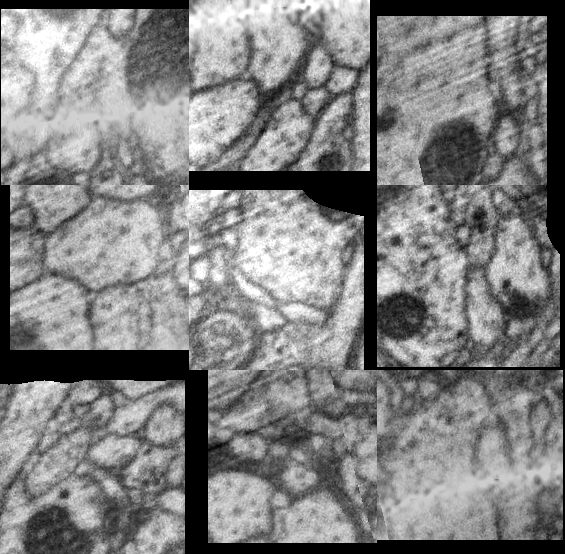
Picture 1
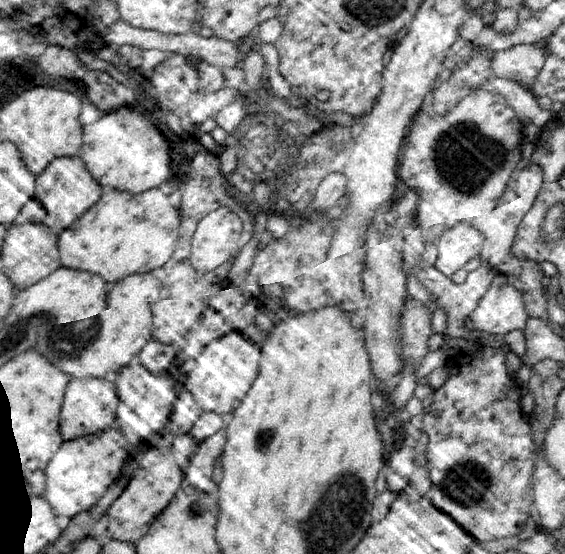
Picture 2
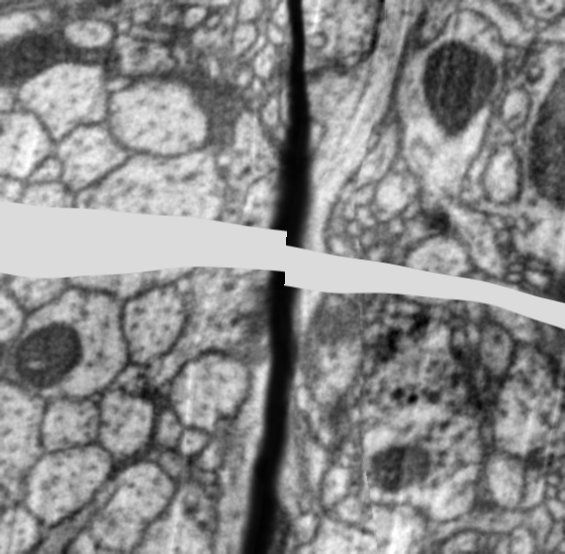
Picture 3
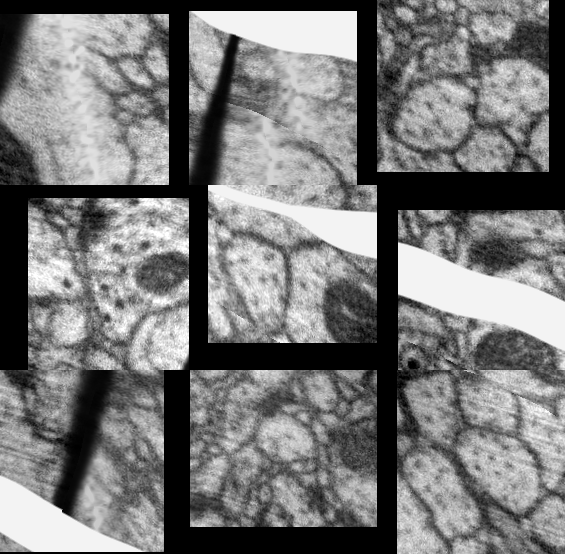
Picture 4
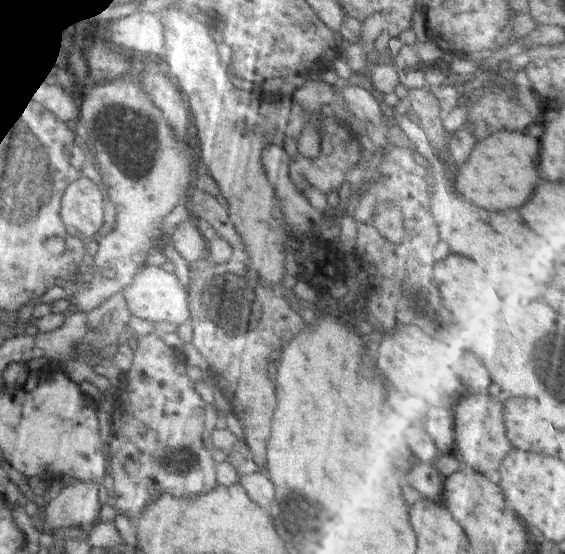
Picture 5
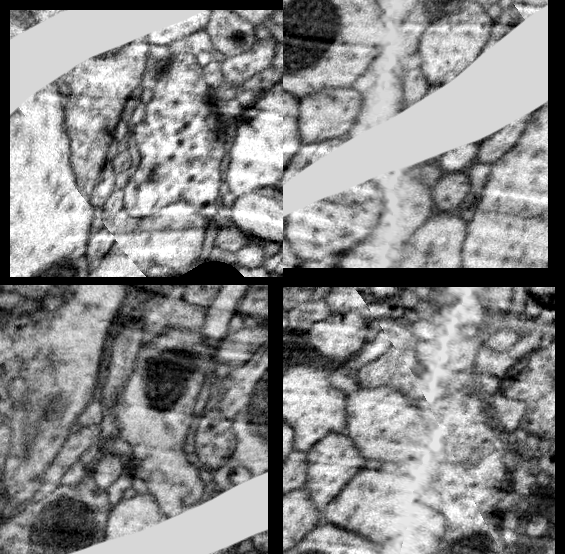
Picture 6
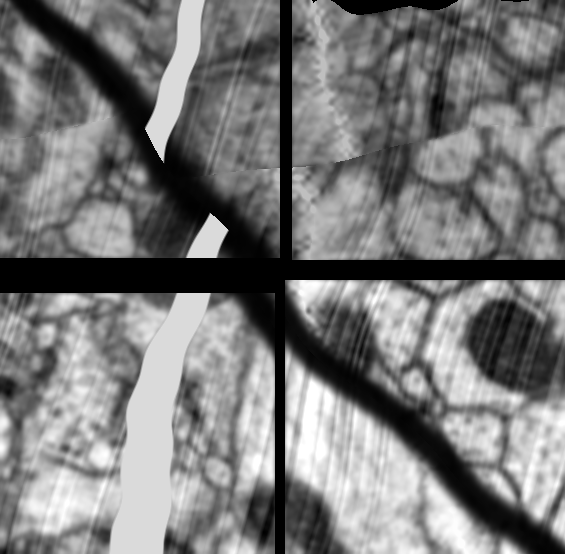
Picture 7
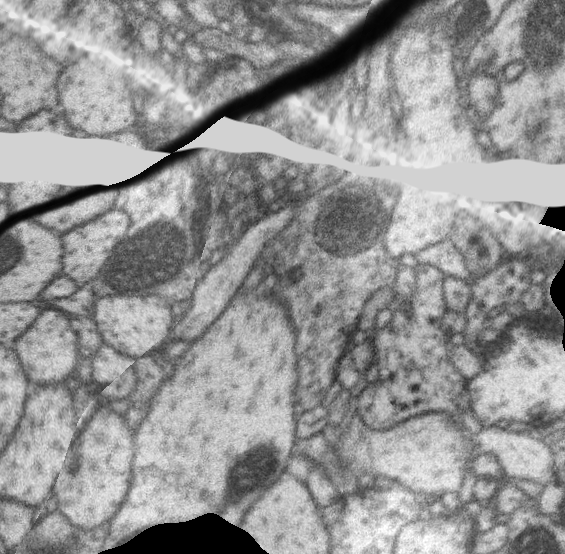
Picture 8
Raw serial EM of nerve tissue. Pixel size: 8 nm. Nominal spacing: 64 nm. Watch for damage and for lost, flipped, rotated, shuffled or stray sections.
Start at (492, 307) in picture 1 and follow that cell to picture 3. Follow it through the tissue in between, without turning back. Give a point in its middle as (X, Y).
(503, 474)

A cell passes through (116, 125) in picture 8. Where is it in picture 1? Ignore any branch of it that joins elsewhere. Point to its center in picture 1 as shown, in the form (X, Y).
(316, 537)

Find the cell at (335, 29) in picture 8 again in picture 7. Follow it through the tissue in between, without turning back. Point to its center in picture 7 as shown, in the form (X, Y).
(82, 10)

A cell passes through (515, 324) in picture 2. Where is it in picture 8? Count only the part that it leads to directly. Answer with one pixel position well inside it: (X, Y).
(422, 215)

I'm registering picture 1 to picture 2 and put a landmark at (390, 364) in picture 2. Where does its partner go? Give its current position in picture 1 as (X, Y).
(506, 21)

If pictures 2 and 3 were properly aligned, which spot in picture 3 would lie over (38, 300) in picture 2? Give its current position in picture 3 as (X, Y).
(52, 319)

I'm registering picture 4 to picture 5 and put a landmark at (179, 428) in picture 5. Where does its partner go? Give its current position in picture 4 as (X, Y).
(167, 238)

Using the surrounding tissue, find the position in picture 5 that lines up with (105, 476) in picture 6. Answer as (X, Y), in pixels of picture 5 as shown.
(188, 248)

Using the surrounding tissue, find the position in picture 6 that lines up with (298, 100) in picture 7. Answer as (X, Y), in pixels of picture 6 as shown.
(549, 359)

